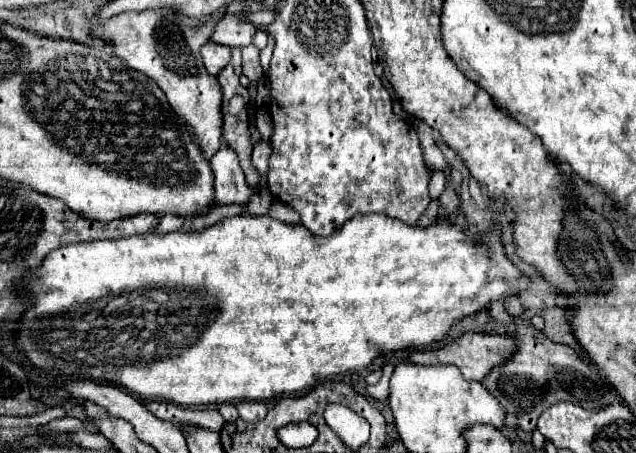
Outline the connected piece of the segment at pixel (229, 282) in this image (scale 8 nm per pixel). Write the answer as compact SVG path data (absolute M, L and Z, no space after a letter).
M358 214L344 222L334 234L326 238L314 238L302 224L286 224L270 216L232 216L200 232L172 232L172 234L142 234L116 240L78 242L52 250L42 266L34 270L26 282L26 292L34 304L20 320L16 348L30 364L66 378L92 378L104 384L118 384L138 398L168 400L178 406L206 406L240 400L266 400L284 392L298 392L314 386L318 380L330 374L346 370L362 370L374 358L398 352L404 348L428 346L448 336L448 330L456 320L478 314L490 308L492 302L504 302L510 296L526 290L530 280L506 258L502 234L494 226L482 236L470 236L456 228L448 216L438 218L428 228L410 226L402 220L394 220L382 214Z

